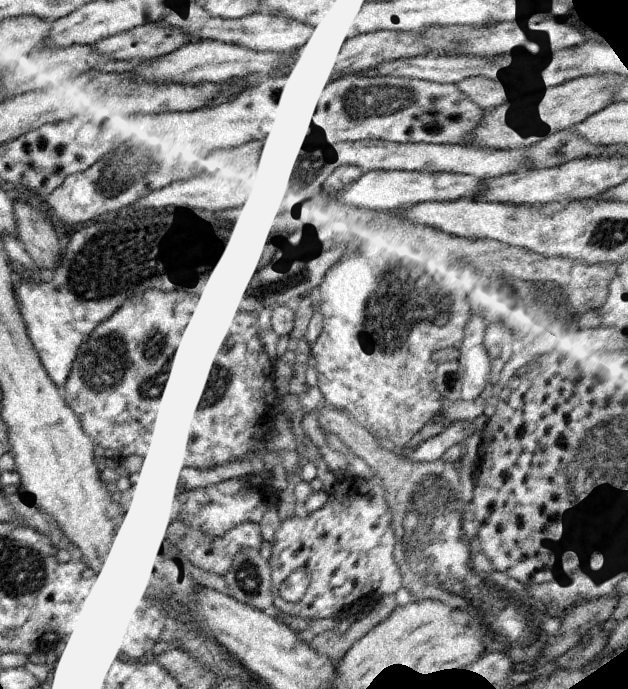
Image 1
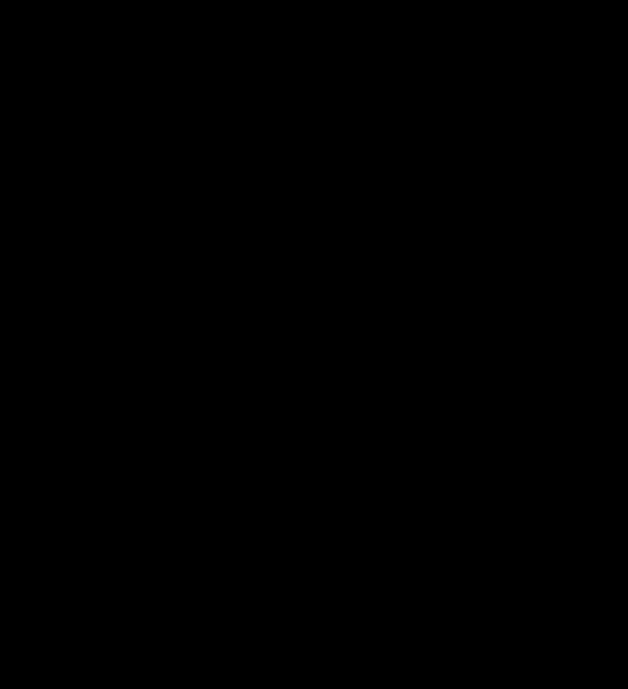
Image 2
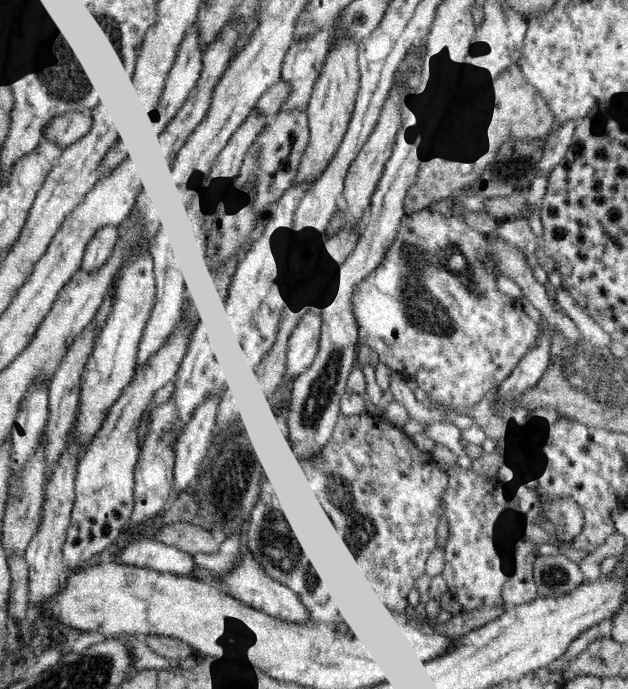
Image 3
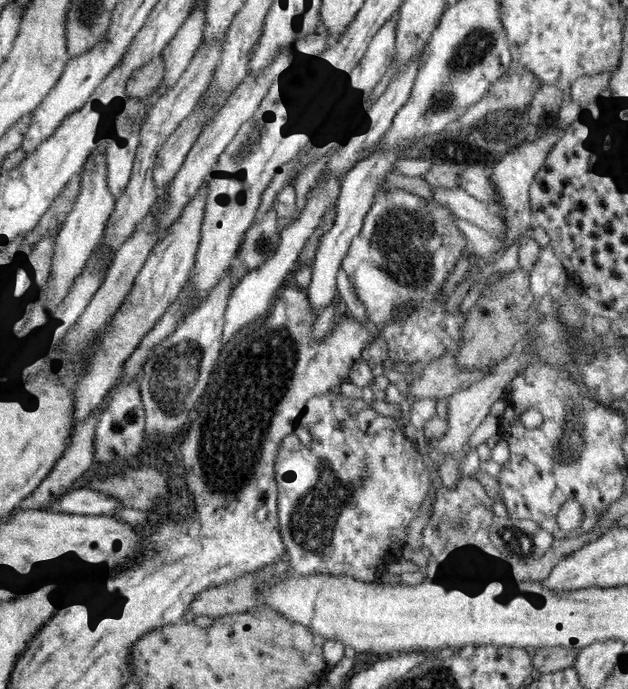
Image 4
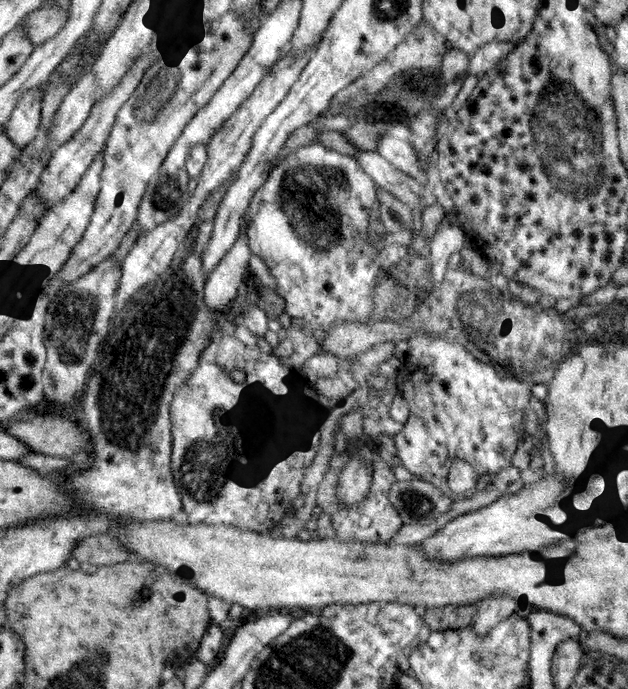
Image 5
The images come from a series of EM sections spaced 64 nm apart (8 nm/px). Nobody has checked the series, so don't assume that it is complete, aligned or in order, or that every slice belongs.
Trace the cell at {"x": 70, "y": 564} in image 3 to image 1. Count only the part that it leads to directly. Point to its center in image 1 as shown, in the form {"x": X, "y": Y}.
{"x": 350, "y": 109}

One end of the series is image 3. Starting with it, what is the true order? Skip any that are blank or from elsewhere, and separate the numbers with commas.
3, 1, 5, 4

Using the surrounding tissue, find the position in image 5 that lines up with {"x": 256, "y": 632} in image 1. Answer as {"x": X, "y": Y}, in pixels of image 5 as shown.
{"x": 469, "y": 534}

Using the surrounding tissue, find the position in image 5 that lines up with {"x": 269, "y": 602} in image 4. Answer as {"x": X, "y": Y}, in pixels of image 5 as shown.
{"x": 159, "y": 552}

